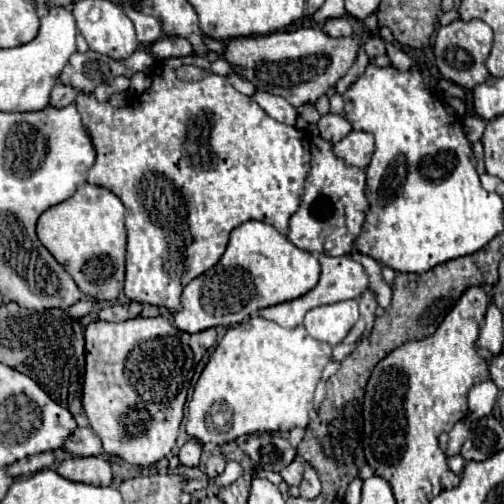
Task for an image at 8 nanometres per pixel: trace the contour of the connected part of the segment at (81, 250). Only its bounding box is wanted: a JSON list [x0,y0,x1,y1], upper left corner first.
[37,183,127,301]

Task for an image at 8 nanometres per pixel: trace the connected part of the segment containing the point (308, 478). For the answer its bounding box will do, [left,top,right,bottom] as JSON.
[299,467,321,499]

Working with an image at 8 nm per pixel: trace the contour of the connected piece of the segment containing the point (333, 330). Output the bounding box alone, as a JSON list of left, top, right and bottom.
[305,301,359,345]

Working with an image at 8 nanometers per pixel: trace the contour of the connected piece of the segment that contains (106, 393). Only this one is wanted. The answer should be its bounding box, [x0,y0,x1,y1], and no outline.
[83,315,217,467]

